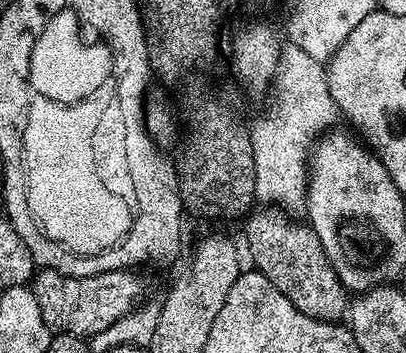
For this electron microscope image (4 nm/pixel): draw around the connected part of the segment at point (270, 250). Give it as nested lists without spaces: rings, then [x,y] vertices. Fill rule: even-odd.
[[[276,206],[259,208],[250,211],[244,221],[245,244],[253,259],[252,267],[262,272],[295,310],[316,320],[340,321],[351,300],[319,242],[319,234],[308,223],[292,220],[288,211]]]

